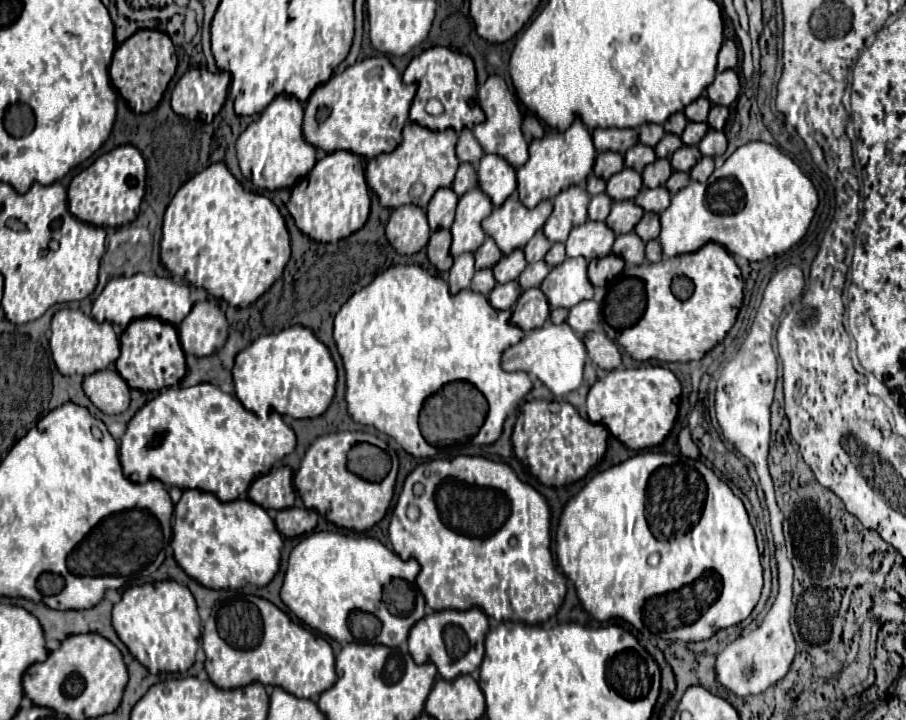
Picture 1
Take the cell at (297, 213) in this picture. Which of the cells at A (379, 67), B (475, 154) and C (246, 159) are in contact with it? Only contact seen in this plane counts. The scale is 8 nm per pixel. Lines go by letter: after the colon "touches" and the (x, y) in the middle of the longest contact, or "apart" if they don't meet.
A: touches (347, 151)
B: apart
C: touches (311, 168)

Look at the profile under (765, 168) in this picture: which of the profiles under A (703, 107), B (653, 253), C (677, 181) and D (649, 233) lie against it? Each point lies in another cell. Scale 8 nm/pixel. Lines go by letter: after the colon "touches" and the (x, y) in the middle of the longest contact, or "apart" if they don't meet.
A: apart
B: touches (661, 247)
C: touches (681, 188)
D: touches (660, 226)

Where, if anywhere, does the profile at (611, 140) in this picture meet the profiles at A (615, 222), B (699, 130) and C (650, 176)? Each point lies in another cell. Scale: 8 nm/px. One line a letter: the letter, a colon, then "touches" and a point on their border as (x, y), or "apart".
A: apart
B: apart
C: apart

